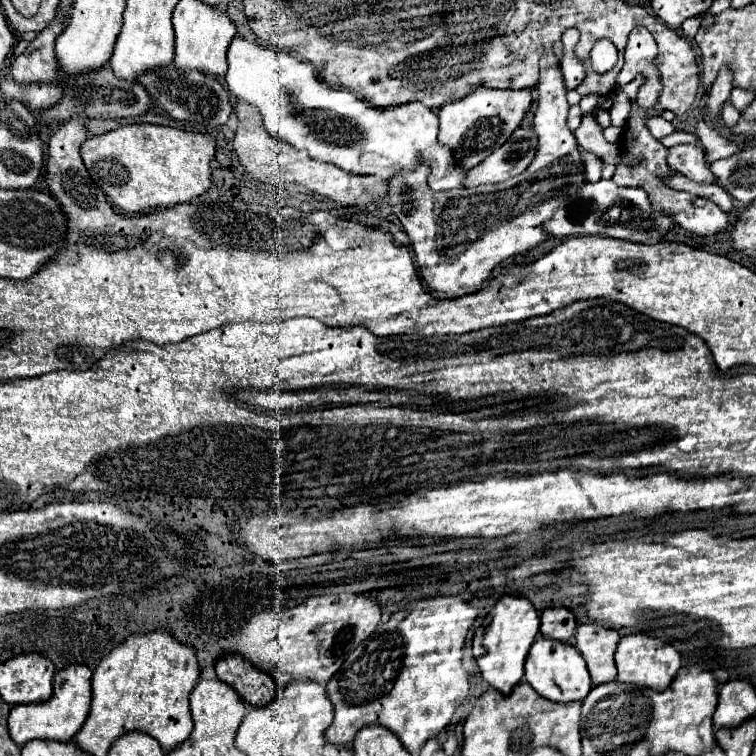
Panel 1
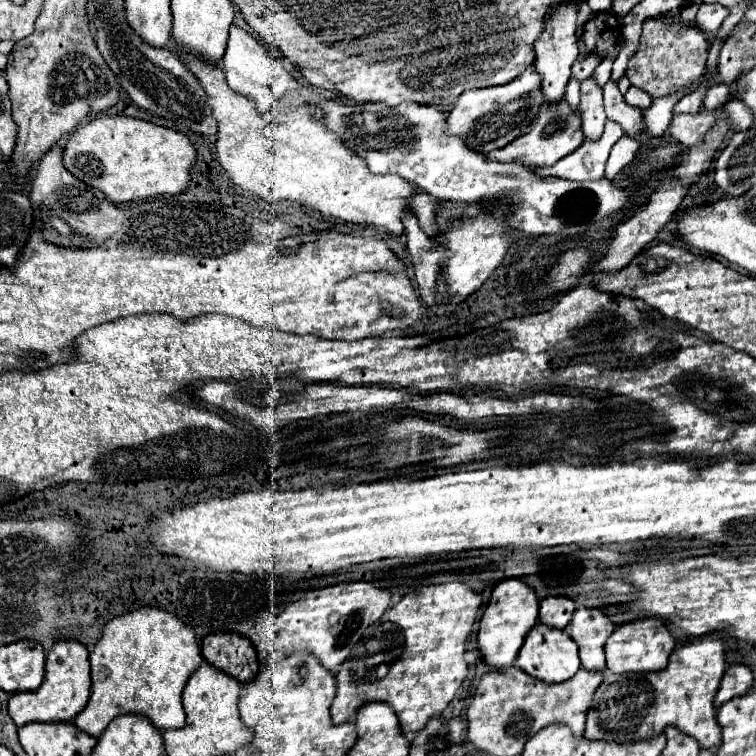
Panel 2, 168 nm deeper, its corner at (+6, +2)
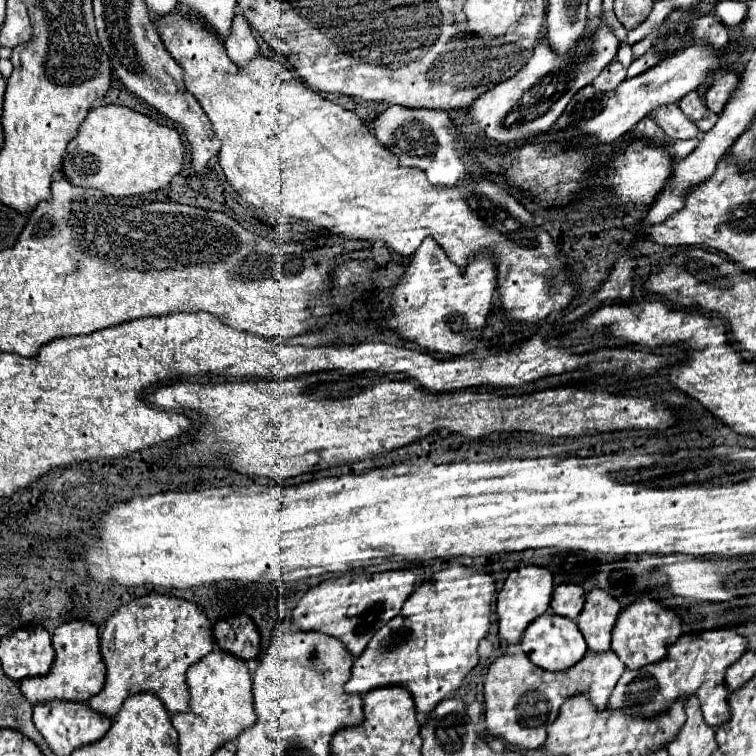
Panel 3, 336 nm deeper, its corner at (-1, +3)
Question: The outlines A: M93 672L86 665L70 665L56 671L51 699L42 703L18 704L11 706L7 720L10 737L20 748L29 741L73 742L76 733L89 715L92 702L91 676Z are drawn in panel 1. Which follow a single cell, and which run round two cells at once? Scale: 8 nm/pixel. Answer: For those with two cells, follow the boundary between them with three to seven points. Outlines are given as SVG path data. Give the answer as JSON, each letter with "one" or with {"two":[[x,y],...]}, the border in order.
{"A":"one"}

